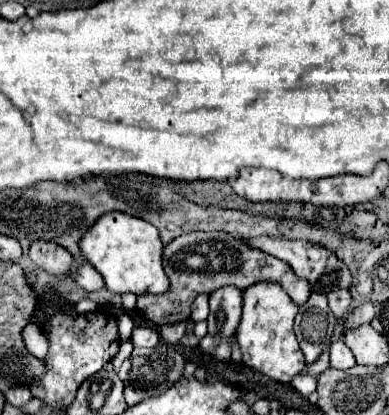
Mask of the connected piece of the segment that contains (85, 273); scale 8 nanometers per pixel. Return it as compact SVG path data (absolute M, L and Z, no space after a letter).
M83 263L79 269L77 269L77 275L75 275L75 281L79 287L83 287L87 293L93 293L93 291L101 291L105 287L105 281L103 277L89 265L89 263Z

